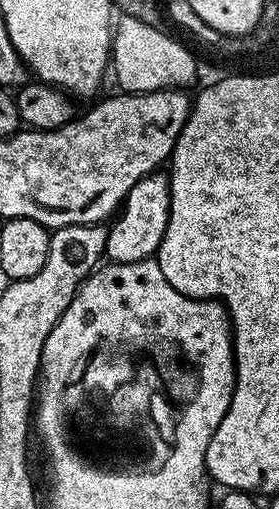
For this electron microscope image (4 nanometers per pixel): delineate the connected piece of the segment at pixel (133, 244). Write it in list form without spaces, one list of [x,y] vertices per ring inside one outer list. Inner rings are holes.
[[[166,174],[146,175],[123,199],[121,210],[114,216],[107,233],[106,258],[112,263],[132,263],[150,259],[165,237],[171,212],[171,180]]]

